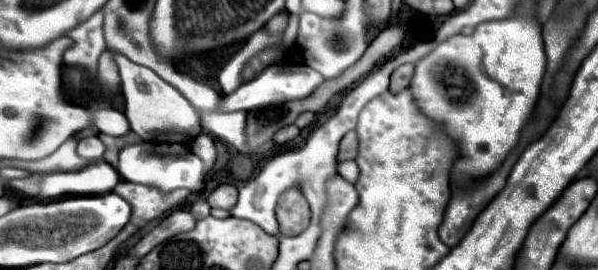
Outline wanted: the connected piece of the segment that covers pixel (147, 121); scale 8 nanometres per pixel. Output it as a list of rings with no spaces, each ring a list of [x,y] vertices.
[[[116,55],[116,63],[120,67],[122,93],[126,101],[124,115],[130,123],[130,129],[136,135],[140,135],[142,141],[152,141],[154,133],[184,133],[188,137],[198,137],[202,133],[198,109],[194,109],[178,89],[162,81],[148,67],[142,67],[132,63],[130,59],[124,59],[124,55]]]

